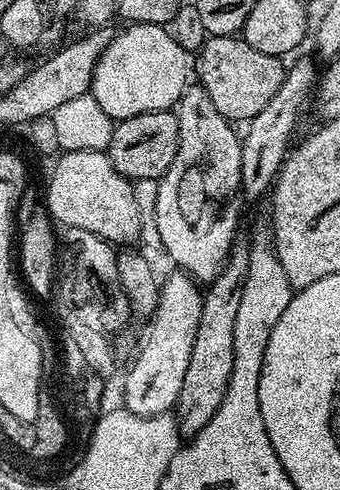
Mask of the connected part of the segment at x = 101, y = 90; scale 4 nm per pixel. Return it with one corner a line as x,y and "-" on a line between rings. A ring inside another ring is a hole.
137,22
125,25
125,30
113,33
110,44
102,52
98,64
94,68
92,77
91,95
98,100
104,118
108,120
121,120
140,113
153,113
156,110
171,111
179,102
182,92
190,84
190,54
178,44
171,29
158,24
138,24

